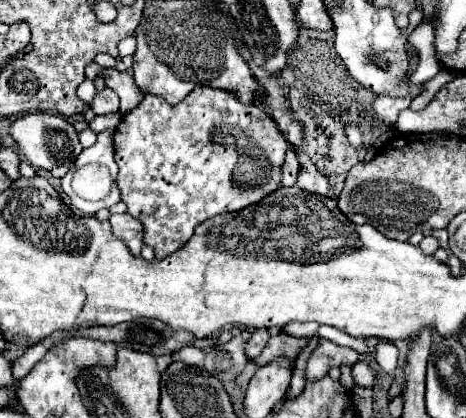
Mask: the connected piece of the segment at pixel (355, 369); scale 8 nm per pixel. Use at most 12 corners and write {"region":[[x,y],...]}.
{"region":[[359,361],[351,367],[355,385],[371,387],[373,369]]}

